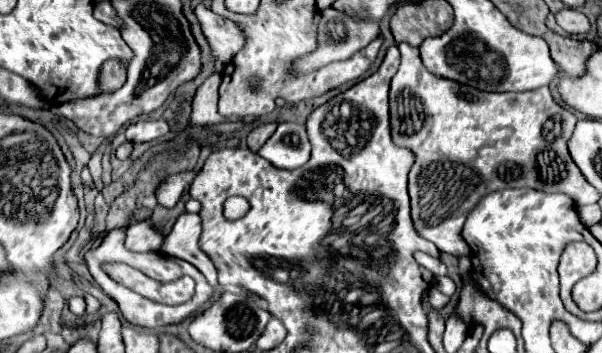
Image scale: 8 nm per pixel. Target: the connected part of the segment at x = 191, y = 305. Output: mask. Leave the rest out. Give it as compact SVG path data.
M88 262L88 268L90 268L90 272L92 272L92 276L94 276L94 280L102 286L102 290L118 304L118 308L120 308L120 314L130 322L130 324L134 324L134 326L142 326L142 328L158 328L158 326L168 326L168 324L178 324L178 322L182 322L184 318L188 318L188 316L192 316L210 296L212 296L212 288L208 286L208 282L202 278L202 274L192 266L192 264L188 264L188 262L182 262L182 268L180 270L186 270L186 274L188 276L192 276L194 278L194 282L196 282L196 292L194 292L194 296L188 300L188 302L184 302L184 304L178 304L178 306L164 306L164 304L158 304L158 302L152 302L152 300L148 300L148 298L144 298L144 296L140 296L140 294L136 294L136 292L132 292L130 288L126 288L126 286L122 286L120 282L114 282L106 272L104 272L104 266L106 262Z

